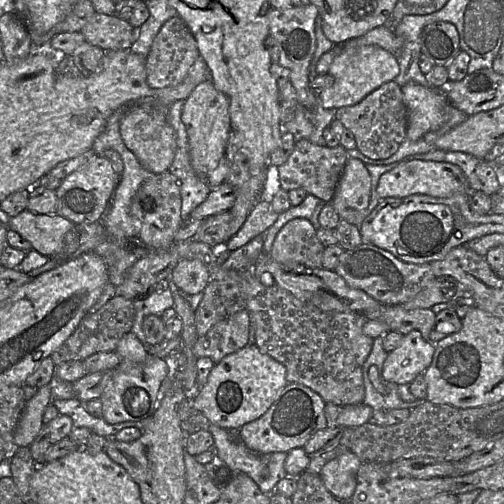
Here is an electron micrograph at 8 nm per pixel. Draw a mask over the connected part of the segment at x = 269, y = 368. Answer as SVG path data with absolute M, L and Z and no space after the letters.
M249 344L233 353L226 355L212 368L207 382L199 388L193 397L195 410L201 412L208 422L230 432L237 432L244 424L260 418L275 402L279 393L288 384L286 367L260 351L255 344Z

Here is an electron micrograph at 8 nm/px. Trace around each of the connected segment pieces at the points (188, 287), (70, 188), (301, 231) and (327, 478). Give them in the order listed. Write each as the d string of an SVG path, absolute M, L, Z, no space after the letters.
M180 259L171 272L171 279L187 294L204 291L211 280L207 267L199 259Z
M92 156L77 170L65 177L55 190L58 200L57 214L74 224L100 221L102 215L108 210L119 179L120 175L115 172L106 157Z
M295 218L277 233L270 255L286 270L301 273L306 268L323 267L325 247L309 219Z
M345 451L323 466L320 476L333 496L341 501L351 499L361 463L362 461L354 453Z

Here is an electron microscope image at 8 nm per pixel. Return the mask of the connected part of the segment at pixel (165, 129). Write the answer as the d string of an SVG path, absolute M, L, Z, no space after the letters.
M133 107L120 120L120 134L127 148L146 170L161 173L171 166L177 144L175 131L166 120L166 112Z

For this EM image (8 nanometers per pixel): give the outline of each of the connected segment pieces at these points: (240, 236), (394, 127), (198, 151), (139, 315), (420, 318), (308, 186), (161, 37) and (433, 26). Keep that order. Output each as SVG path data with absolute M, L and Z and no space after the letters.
M259 200L249 212L241 228L226 241L226 246L231 252L253 238L263 235L265 231L277 220L279 214L275 212L266 200Z
M395 80L384 83L355 105L336 109L335 118L353 133L356 148L372 159L392 156L407 138L407 108L401 87Z
M212 80L201 82L185 99L181 118L188 137L191 165L198 175L206 178L225 156L231 132L229 98L215 88Z
M170 288L157 292L156 290L142 298L134 299L135 319L131 332L144 344L148 345L146 336L143 331L143 319L147 315L155 314L161 316L164 310L170 308L174 304L174 298Z
M381 304L377 310L368 310L362 314L367 319L384 322L390 330L403 335L418 330L427 340L436 324L436 313L431 308L406 310L402 305Z
M306 139L298 140L288 160L278 166L280 186L287 191L303 188L323 202L331 202L348 157L347 150L341 145L320 146Z
M179 15L171 17L160 28L145 57L147 84L152 88L178 85L199 56L197 42L188 26Z
M450 22L430 23L422 30L421 46L434 64L447 67L460 51L458 29Z

